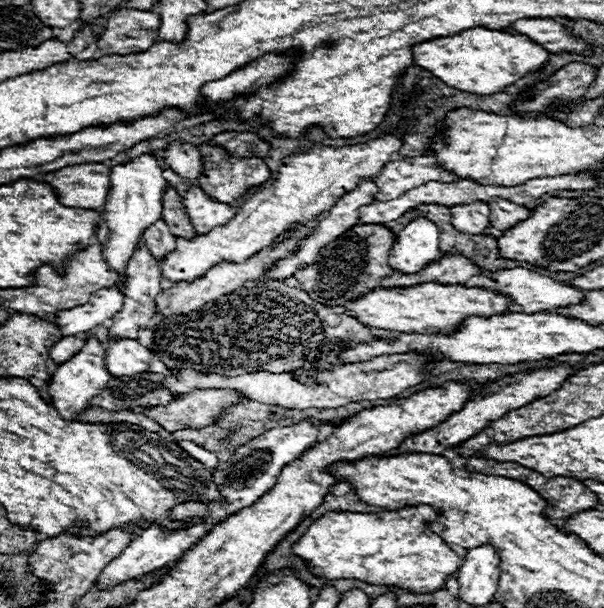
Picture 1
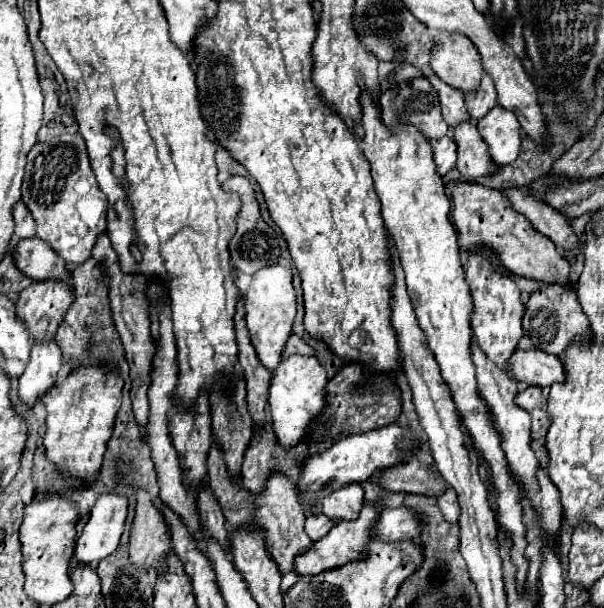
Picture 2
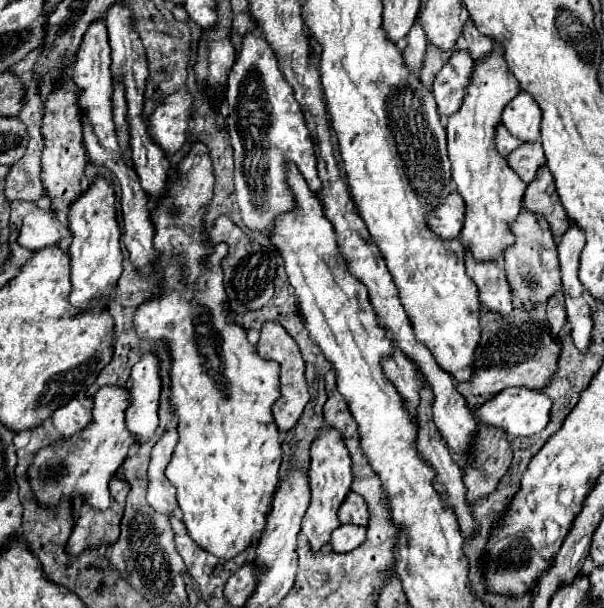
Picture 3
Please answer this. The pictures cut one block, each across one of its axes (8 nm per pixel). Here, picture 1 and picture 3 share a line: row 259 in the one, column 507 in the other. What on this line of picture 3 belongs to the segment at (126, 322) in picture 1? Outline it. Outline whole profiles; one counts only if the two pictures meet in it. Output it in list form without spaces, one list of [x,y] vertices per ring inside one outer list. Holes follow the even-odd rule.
[[[498,124],[496,136],[494,136],[494,144],[496,144],[496,150],[498,150],[500,156],[508,156],[514,148],[518,148],[522,144],[522,140],[514,138],[502,124]]]

